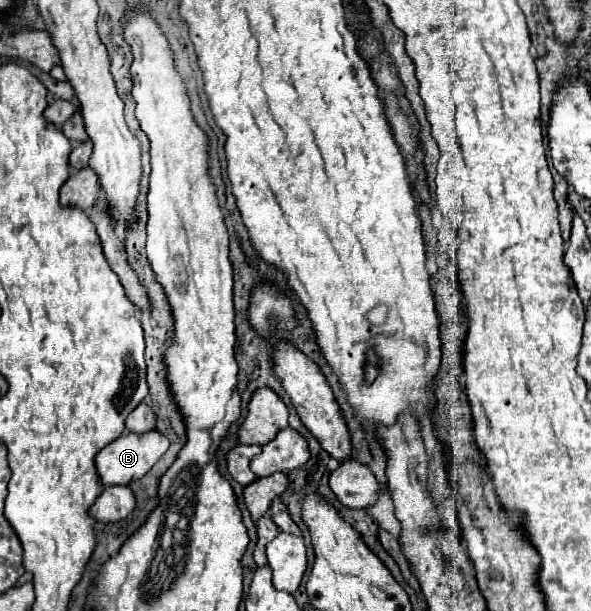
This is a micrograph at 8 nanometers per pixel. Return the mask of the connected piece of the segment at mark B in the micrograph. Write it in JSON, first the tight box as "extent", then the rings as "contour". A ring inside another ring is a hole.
{"extent":[96,430,170,484],"contour":[[[150,430],[144,434],[124,432],[120,438],[116,438],[98,452],[96,456],[98,476],[102,484],[130,484],[134,480],[140,480],[160,460],[160,456],[168,450],[168,446],[170,446],[168,438],[158,430]]]}

